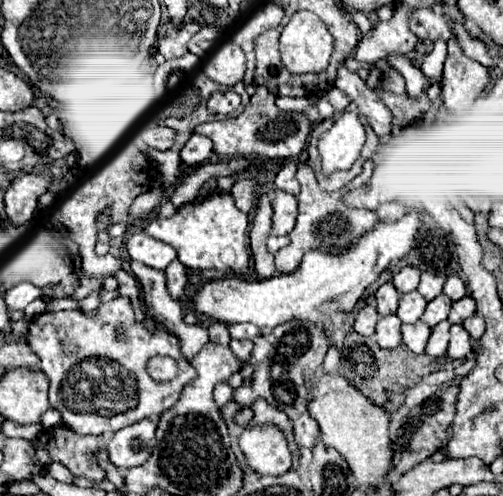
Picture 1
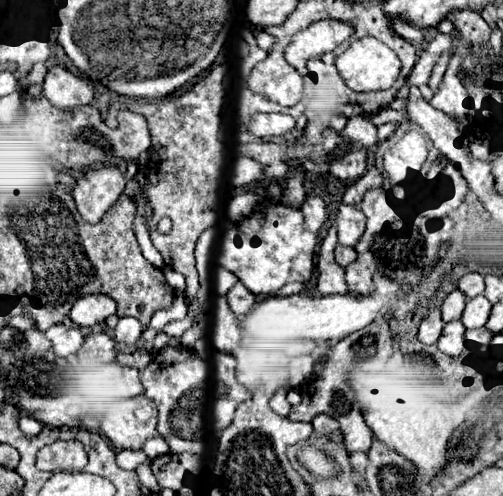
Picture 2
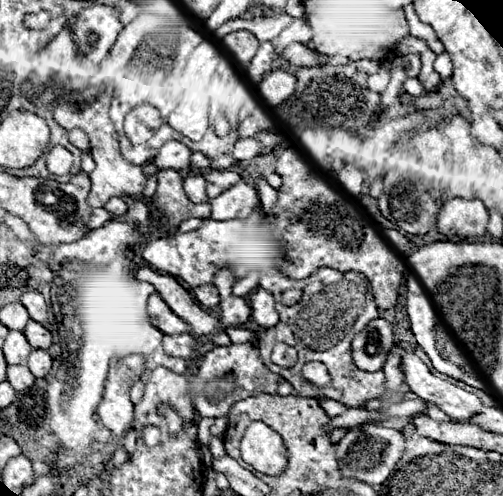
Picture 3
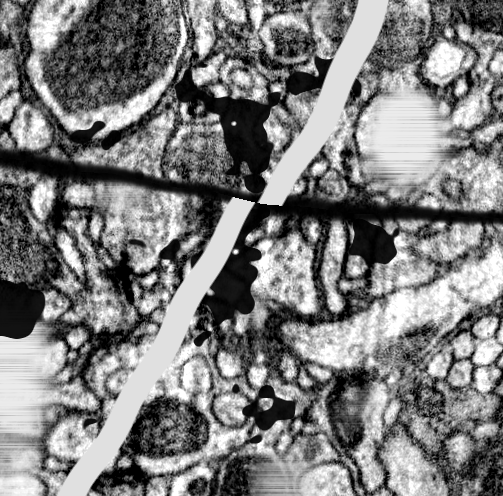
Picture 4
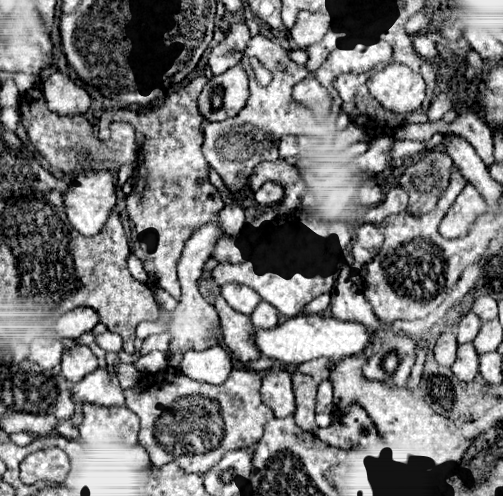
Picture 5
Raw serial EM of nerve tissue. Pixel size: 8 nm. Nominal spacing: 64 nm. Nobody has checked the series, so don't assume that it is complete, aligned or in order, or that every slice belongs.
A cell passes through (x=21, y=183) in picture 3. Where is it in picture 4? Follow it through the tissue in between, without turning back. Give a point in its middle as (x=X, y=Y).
(x=351, y=410)

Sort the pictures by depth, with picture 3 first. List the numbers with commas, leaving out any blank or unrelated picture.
3, 4, 1, 2, 5

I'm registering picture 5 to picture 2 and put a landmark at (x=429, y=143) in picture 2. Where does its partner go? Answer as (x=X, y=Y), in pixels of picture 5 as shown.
(x=449, y=166)

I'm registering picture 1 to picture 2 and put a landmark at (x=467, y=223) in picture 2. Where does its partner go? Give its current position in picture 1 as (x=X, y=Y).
(x=402, y=215)

